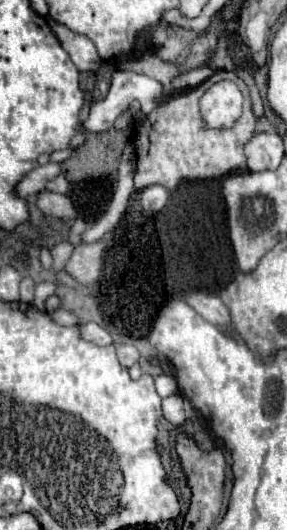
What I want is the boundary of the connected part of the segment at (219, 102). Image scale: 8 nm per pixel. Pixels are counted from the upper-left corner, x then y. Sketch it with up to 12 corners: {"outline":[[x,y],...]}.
{"outline":[[220,80],[198,106],[206,128],[228,130],[242,116],[242,92]]}

